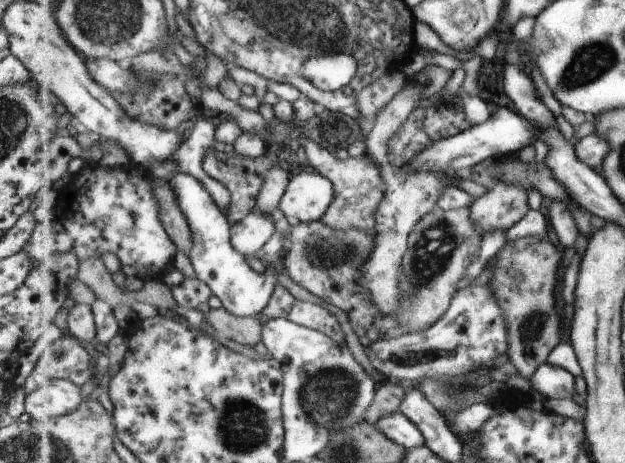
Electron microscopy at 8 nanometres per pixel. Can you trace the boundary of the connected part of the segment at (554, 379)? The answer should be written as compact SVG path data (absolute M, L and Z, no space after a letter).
M540 364L529 381L534 394L544 399L571 399L577 393L576 377L554 364Z

